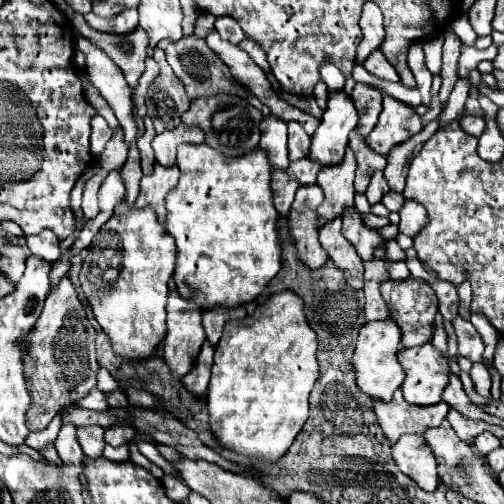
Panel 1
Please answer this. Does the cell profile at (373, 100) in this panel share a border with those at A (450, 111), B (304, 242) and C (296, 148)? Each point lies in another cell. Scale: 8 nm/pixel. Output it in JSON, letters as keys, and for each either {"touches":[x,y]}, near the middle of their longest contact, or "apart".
{"A":"apart","B":"apart","C":"apart"}

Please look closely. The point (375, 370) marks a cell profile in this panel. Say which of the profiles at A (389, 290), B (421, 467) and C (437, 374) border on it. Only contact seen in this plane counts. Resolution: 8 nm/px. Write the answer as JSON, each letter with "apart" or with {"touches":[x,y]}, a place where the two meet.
{"A":{"touches":[398,327]},"B":"apart","C":{"touches":[402,367]}}

